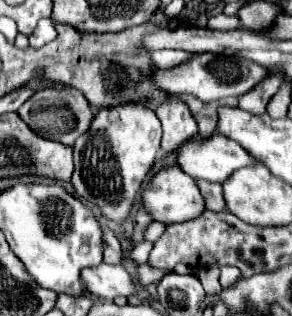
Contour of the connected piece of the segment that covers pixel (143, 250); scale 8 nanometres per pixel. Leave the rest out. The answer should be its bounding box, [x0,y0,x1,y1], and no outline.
[128,241,154,263]

